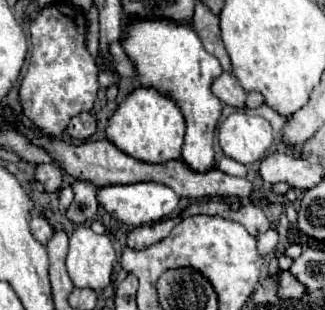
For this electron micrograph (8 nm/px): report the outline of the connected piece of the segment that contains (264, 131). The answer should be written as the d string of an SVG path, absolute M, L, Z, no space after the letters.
M232 113L218 127L218 143L226 157L250 165L266 155L272 145L272 127L266 119Z

